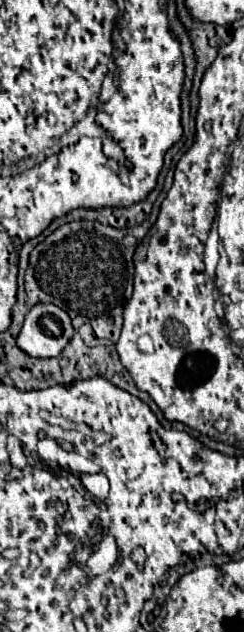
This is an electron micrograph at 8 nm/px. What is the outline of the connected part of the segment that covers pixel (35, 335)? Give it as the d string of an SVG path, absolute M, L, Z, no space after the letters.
M37 303L25 317L17 345L31 357L57 357L71 337L69 315L53 303Z

